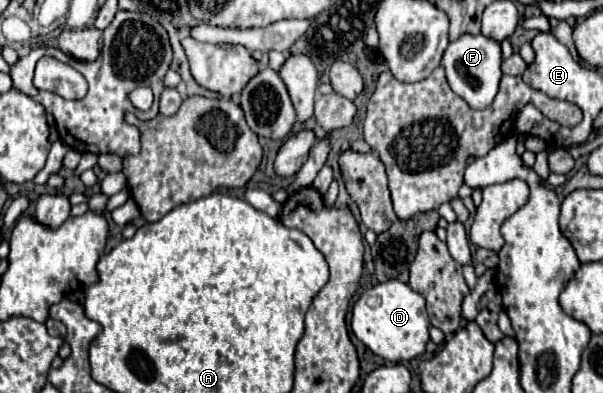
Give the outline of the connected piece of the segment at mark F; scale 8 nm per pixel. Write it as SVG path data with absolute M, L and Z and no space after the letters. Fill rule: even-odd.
M463 34L459 40L451 42L443 54L443 60L441 60L445 72L447 72L447 80L449 80L449 86L471 106L471 108L487 108L497 90L499 90L499 78L503 76L501 74L501 46L499 42L495 40L489 40L485 38L483 34L477 34L477 36L469 36L469 34Z

